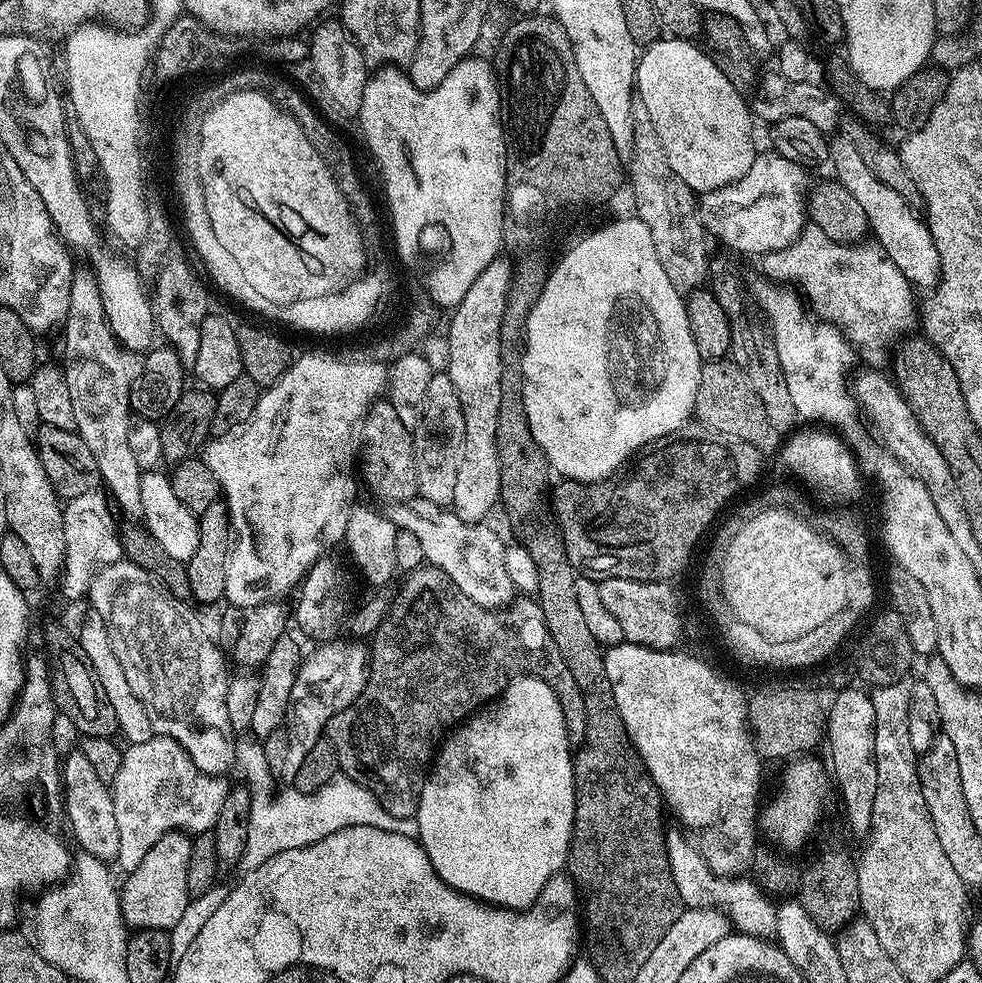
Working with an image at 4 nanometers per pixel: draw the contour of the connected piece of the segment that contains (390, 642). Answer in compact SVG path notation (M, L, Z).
M431 566L409 572L403 579L400 593L391 597L384 620L370 637L366 686L353 704L330 718L326 729L326 738L334 746L334 754L340 763L339 771L366 786L366 790L379 798L380 805L398 818L415 817L422 786L442 741L450 730L469 719L481 706L495 700L507 688L509 680L513 679L514 666L516 677L537 676L547 684L556 680L556 674L562 676L562 672L548 668L565 667L562 663L512 662L564 660L562 654L558 654L558 646L554 646L554 638L550 638L550 630L546 630L539 603L524 598L520 600L521 604L513 603L509 610L483 608L459 592L447 574Z

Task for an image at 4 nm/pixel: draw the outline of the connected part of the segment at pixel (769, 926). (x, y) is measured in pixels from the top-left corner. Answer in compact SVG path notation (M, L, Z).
M681 832L667 833L670 870L674 874L674 886L678 886L680 901L689 908L718 908L726 912L737 933L745 936L775 937L778 918L776 904L768 901L771 900L769 893L765 892L755 879L747 880L747 875L722 876L715 872L700 853L699 847L691 839L684 840L685 833Z

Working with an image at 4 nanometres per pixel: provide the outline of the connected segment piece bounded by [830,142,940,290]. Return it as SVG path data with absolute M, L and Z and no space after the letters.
M855 143L840 144L837 148L835 145L830 152L830 164L836 167L835 179L838 183L850 190L850 194L854 194L855 200L862 205L868 231L873 237L876 235L875 243L880 251L890 258L890 262L894 262L894 266L898 266L913 289L935 289L940 282L940 255L927 223L921 217L919 220L916 217L919 215L906 202L902 202L902 198L890 190L886 182L878 182L874 174L870 174L870 166L866 166Z

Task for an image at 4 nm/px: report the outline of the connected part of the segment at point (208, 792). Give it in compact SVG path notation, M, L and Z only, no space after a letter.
M154 734L147 742L129 745L123 753L122 766L115 776L111 793L119 838L116 864L123 869L123 873L127 874L138 868L139 863L146 858L147 851L162 838L163 834L183 830L190 834L199 834L215 829L229 785L221 777L213 777L198 771L193 760L178 746L176 740L168 736Z

